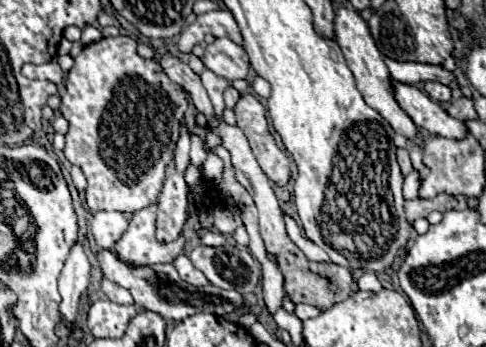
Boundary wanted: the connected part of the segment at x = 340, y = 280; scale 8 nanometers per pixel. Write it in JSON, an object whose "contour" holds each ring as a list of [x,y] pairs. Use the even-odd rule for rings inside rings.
{"contour":[[[223,123],[217,133],[223,137],[223,147],[229,149],[231,153],[231,163],[235,167],[235,175],[237,181],[249,191],[249,195],[253,197],[257,209],[259,209],[259,231],[261,237],[265,241],[265,249],[269,255],[275,257],[275,265],[279,267],[279,271],[285,277],[285,291],[291,297],[293,303],[307,303],[319,309],[327,309],[339,301],[345,301],[347,297],[351,297],[351,285],[353,285],[353,277],[351,271],[345,267],[339,267],[335,263],[313,263],[305,257],[305,253],[289,239],[287,231],[285,231],[285,223],[283,223],[283,213],[279,209],[277,197],[273,193],[271,181],[265,177],[263,169],[257,165],[257,159],[253,157],[249,143],[245,141],[245,135],[241,133],[239,127],[229,127],[227,123]]]}

